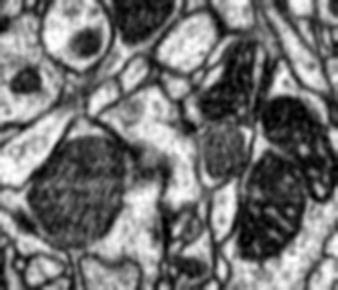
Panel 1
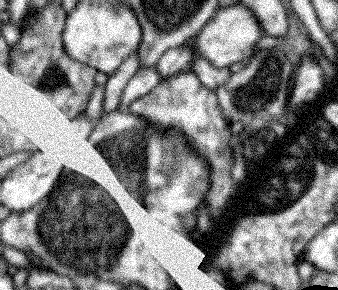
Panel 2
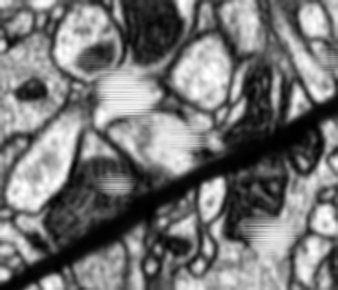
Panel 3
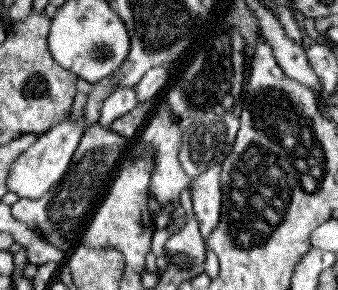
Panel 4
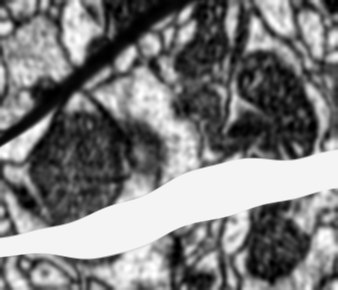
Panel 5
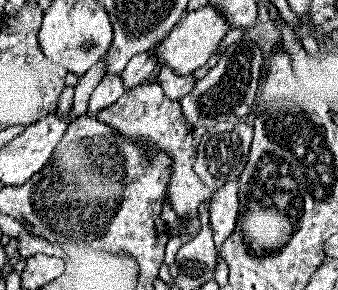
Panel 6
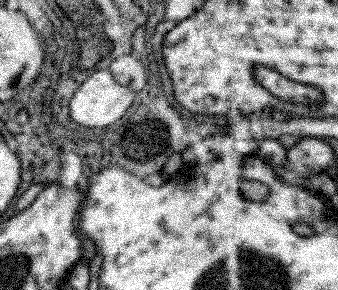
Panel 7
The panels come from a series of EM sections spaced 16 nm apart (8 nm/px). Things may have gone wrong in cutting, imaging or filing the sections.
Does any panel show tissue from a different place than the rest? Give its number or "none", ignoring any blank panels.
7

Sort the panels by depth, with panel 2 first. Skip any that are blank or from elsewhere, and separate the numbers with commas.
2, 6, 4, 1, 3, 5

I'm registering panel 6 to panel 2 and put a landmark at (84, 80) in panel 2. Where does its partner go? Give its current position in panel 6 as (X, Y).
(54, 81)

